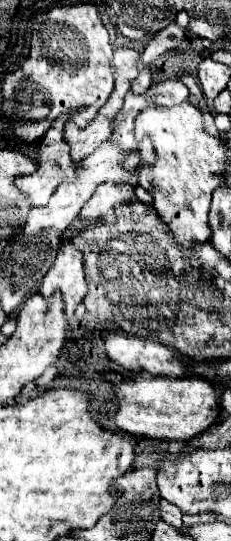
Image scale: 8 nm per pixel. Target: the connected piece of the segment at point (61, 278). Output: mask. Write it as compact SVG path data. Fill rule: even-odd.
M65 239L61 243L57 259L55 259L53 267L49 269L49 273L43 277L39 293L49 297L57 289L63 293L65 315L71 317L75 313L75 307L83 301L83 297L87 293L83 253L79 253L75 249L71 239Z

